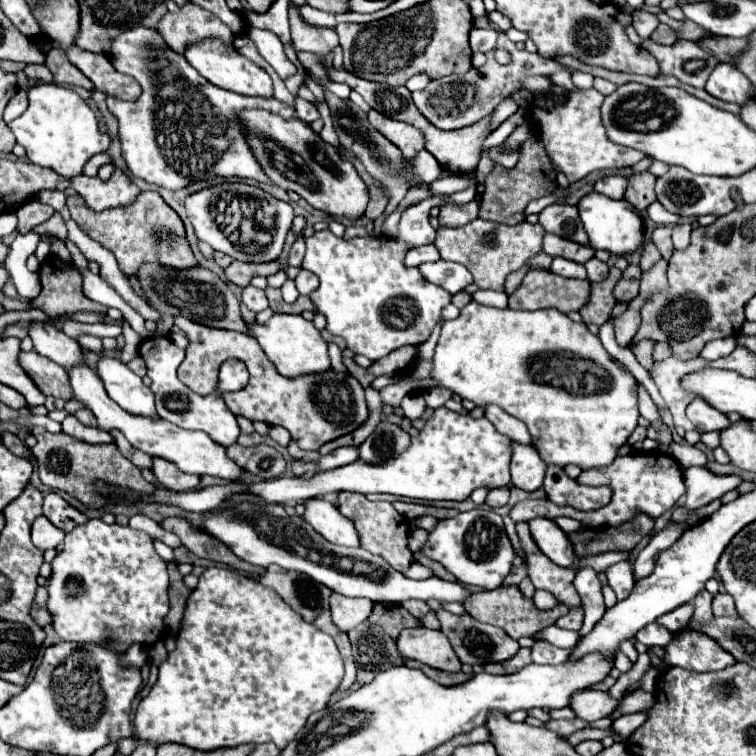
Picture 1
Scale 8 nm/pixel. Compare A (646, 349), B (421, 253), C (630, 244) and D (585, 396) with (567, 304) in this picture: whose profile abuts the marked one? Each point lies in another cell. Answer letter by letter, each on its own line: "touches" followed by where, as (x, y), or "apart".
A: apart
B: apart
C: apart
D: touches (538, 308)

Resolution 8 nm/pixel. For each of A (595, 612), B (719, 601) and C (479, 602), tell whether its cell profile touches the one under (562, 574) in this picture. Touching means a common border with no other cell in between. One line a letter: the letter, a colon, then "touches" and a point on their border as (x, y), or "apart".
A: touches (575, 588)
B: apart
C: touches (565, 605)

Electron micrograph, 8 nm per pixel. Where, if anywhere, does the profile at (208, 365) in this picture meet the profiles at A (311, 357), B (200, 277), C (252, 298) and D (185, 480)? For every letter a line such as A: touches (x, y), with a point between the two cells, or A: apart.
A: touches (273, 363)
B: touches (205, 325)
C: apart
D: apart

